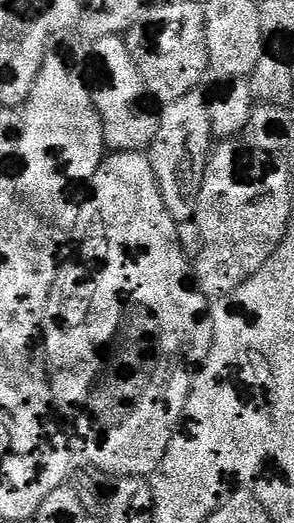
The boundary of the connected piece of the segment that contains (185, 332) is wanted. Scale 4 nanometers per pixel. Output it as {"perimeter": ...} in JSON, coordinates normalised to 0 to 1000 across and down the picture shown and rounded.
{"perimeter":[[[391,289],[361,294],[344,306],[337,323],[316,333],[310,359],[316,367],[303,382],[276,388],[276,405],[241,444],[241,455],[265,465],[248,489],[211,501],[194,516],[194,535],[173,553],[173,568],[153,585],[153,621],[146,627],[146,692],[167,711],[167,742],[180,746],[180,767],[204,799],[248,815],[255,830],[276,837],[276,855],[306,887],[357,901],[374,912],[418,908],[517,910],[541,881],[561,878],[568,851],[585,847],[588,832],[612,818],[629,799],[629,776],[643,746],[656,734],[663,706],[704,683],[724,650],[724,614],[718,579],[680,556],[663,553],[650,532],[650,495],[629,489],[616,474],[609,428],[568,407],[568,392],[554,392],[554,369],[534,352],[527,323],[514,315],[503,294],[473,289]]]}

